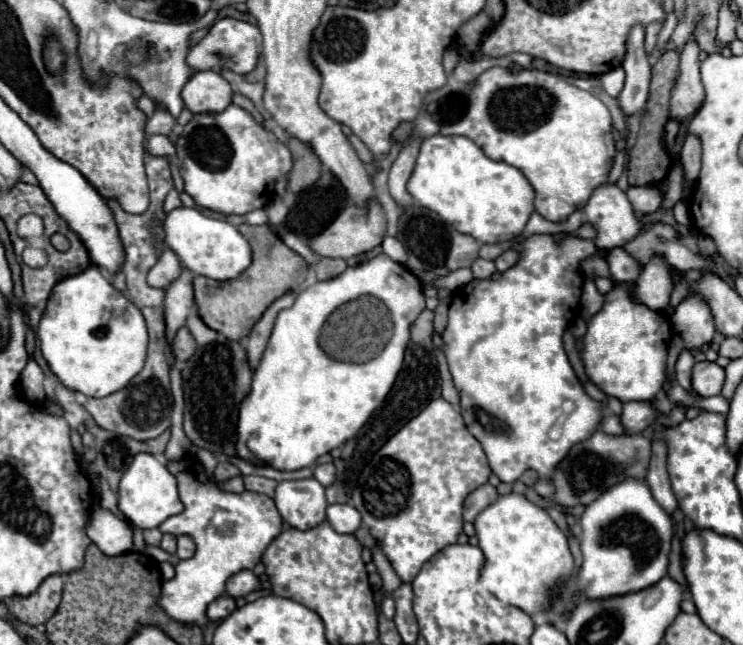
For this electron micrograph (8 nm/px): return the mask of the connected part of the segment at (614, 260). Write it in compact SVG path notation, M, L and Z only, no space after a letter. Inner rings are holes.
M616 247L606 253L606 261L610 265L610 277L612 281L634 281L640 275L640 269L632 265L632 257L624 253L624 249Z

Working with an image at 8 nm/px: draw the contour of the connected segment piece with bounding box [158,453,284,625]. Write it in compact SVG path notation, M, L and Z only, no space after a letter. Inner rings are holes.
M190 453L180 461L170 461L166 467L178 481L184 511L166 519L158 529L163 534L190 535L196 543L196 553L176 565L174 579L162 583L160 605L180 623L206 625L204 609L208 603L224 595L228 577L242 569L254 569L260 563L262 553L270 541L280 535L284 523L270 497L252 491L240 495L220 491L218 485L206 477L202 463Z

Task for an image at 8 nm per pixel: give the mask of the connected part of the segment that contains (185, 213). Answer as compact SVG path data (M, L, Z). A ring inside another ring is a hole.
M178 207L164 219L164 245L176 253L182 267L194 275L204 275L216 281L236 279L252 261L250 245L236 227L226 221L204 217L198 209Z

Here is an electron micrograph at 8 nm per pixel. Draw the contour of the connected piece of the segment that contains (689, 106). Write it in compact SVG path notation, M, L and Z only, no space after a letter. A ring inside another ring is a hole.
M692 35L680 53L680 75L676 79L676 87L672 89L670 117L686 119L694 111L698 111L704 101L704 87L700 81L698 53L700 53L698 41Z

